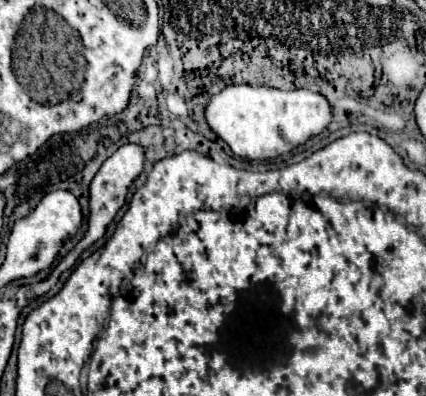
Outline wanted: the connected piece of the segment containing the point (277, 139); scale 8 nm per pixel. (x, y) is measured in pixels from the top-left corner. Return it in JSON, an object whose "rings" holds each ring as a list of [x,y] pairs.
{"rings":[[[230,84],[208,100],[204,120],[236,156],[248,160],[270,160],[278,154],[290,152],[310,136],[320,134],[330,124],[332,112],[328,100],[318,92]]]}

